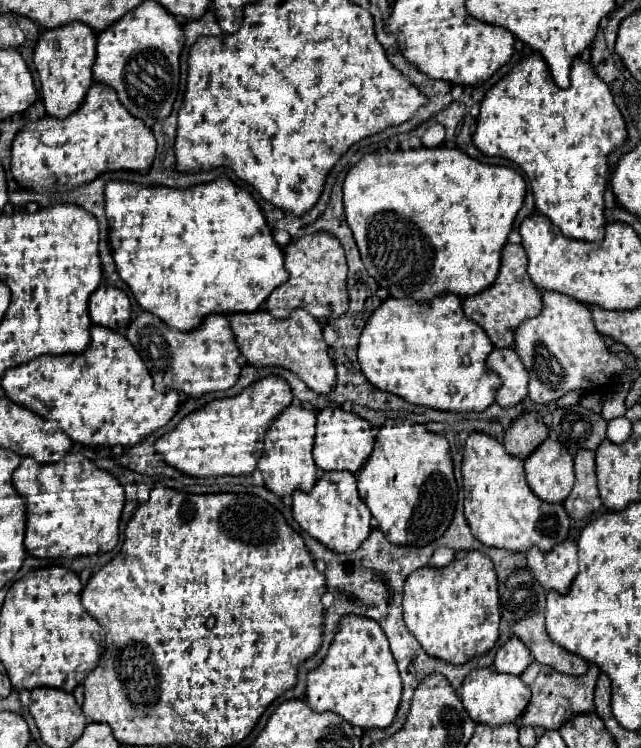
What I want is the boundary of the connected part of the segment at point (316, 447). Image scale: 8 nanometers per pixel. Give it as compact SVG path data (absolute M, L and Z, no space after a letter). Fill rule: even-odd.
M329 404L317 414L317 434L313 444L313 458L321 470L349 470L357 472L363 462L369 458L373 450L373 426L355 416L353 412L345 412L343 408Z

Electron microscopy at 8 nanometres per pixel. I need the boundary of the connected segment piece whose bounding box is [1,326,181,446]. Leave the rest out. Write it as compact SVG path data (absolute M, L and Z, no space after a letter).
M91 326L91 344L81 354L45 354L27 364L15 366L7 370L1 378L1 386L9 400L31 408L39 416L47 420L57 420L59 428L73 440L85 446L133 446L153 430L165 426L171 416L177 412L181 396L179 392L157 392L153 388L153 378L145 368L141 356L125 340L121 332L113 332L111 328Z

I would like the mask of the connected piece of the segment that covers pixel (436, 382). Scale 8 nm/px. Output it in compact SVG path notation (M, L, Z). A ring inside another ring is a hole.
M441 294L429 302L413 302L397 298L383 300L383 304L371 314L361 332L357 356L365 378L383 392L391 392L411 404L423 404L437 410L481 412L495 400L495 390L501 384L497 374L485 368L485 360L491 350L493 344L485 336L483 328L473 324L473 320L469 320L463 314L461 298L455 294Z

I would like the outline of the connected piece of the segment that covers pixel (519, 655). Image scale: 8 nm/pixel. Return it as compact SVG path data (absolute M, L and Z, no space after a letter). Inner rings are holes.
M511 636L495 654L493 668L495 672L505 672L505 674L515 674L519 676L527 666L531 664L531 654L525 648L525 644L517 638Z

